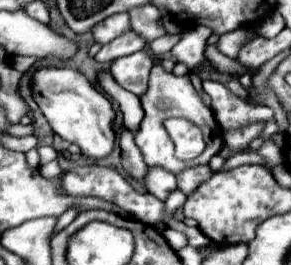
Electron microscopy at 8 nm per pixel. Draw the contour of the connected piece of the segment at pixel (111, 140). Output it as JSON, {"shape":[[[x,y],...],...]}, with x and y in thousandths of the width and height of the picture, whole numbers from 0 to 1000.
{"shape":[[[134,249],[107,279],[107,355],[189,506],[265,543],[292,589],[361,596],[381,581],[395,543],[395,506],[381,483],[395,430],[381,385],[278,272],[251,257]]]}

